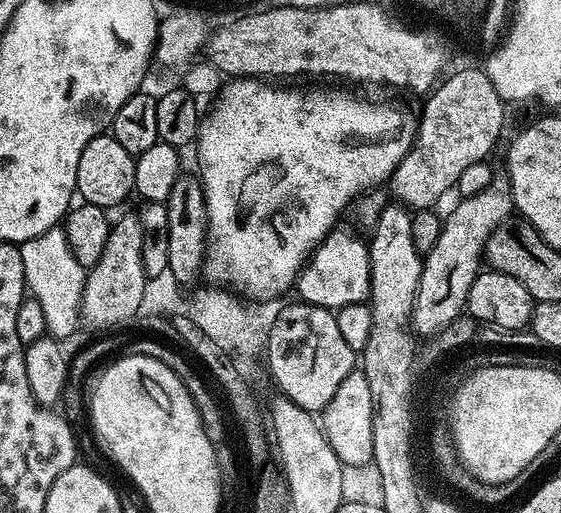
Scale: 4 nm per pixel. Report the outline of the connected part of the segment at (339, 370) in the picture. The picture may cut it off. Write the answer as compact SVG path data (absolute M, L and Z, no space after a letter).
M297 301L287 302L282 312L276 317L272 325L271 335L268 337L267 349L264 354L265 362L270 362L270 371L278 382L278 387L283 396L305 411L321 412L329 405L333 395L340 388L341 383L348 377L350 371L356 367L356 352L351 349L344 336L340 333L335 312L329 307L318 307L314 303Z

